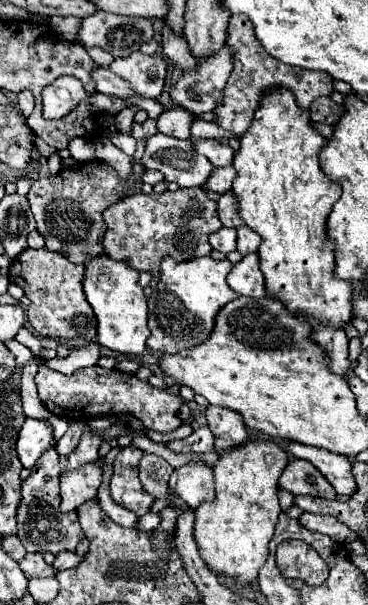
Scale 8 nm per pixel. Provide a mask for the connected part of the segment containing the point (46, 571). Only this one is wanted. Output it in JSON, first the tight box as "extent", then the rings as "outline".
{"extent":[19,554,57,580],"outline":[[[27,554],[25,556],[25,562],[21,562],[19,566],[25,572],[25,576],[29,576],[29,580],[49,578],[49,576],[55,576],[57,574],[57,570],[53,566],[45,564],[45,560],[43,560],[41,554]]]}

